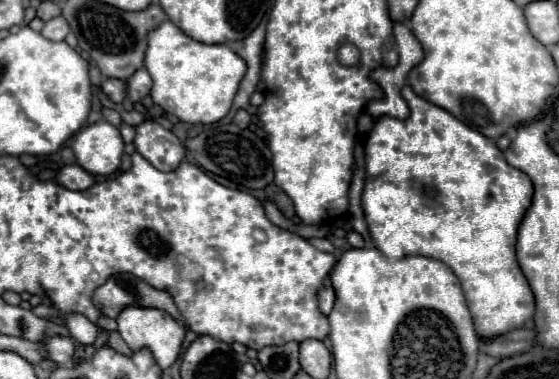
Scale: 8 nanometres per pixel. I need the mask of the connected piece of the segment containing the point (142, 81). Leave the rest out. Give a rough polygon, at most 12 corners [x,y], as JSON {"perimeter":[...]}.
{"perimeter":[[146,68],[128,80],[128,94],[134,102],[152,88]]}

